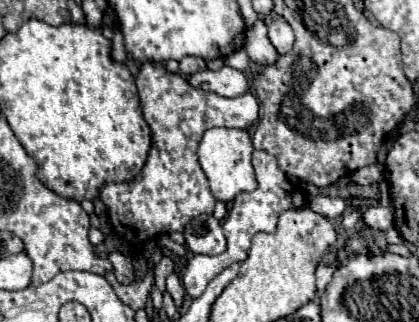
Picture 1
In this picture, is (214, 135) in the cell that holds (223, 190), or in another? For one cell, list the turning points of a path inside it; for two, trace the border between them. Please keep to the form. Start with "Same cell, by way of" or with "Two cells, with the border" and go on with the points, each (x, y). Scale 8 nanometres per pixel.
Same cell, by way of (222, 163)

